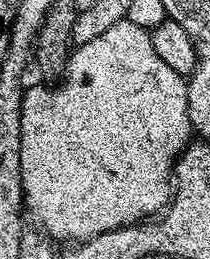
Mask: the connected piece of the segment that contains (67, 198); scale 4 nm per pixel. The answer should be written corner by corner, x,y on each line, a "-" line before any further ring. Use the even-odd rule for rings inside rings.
128,18
115,22
99,38
72,49
69,66
56,86
37,82
34,88
24,89
21,98
24,207
28,215
30,212
50,232
48,235
54,241
90,240
116,228
142,223
156,217
168,205
177,158
193,135
186,77
175,74
155,54
153,37
146,29
135,26
-
133,112
141,112
141,156
137,153
137,116

